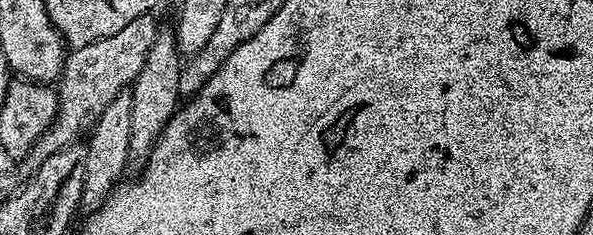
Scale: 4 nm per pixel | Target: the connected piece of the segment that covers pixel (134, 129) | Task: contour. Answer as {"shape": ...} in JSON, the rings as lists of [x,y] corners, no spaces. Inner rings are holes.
{"shape":[[[171,30],[160,31],[149,50],[149,58],[141,68],[141,74],[135,79],[129,91],[131,94],[131,113],[129,114],[129,150],[131,160],[146,161],[151,148],[165,130],[169,118],[180,107],[179,84],[181,85],[181,53],[175,42],[175,33]]]}

